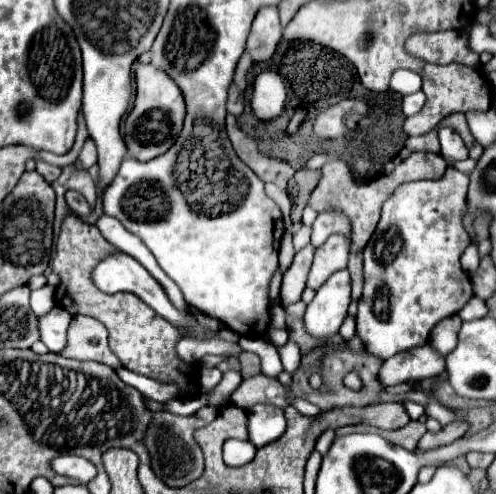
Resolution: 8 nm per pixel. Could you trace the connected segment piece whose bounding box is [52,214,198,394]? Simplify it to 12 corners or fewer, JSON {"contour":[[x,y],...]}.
{"contour":[[66,214],[52,270],[72,316],[104,322],[132,372],[196,394],[182,332],[132,292],[98,292],[90,272],[118,248]]}

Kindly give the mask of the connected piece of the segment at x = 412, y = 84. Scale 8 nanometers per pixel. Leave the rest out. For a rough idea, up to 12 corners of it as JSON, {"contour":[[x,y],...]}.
{"contour":[[396,70],[390,90],[400,96],[414,94],[422,88],[416,72]]}

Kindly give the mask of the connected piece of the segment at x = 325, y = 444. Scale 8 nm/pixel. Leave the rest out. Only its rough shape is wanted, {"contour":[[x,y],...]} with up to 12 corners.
{"contour":[[324,430],[316,440],[316,450],[326,454],[332,440],[334,430]]}

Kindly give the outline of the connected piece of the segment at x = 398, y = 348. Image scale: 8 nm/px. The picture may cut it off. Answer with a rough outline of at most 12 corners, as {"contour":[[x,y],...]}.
{"contour":[[468,176],[384,202],[356,334],[386,360],[474,294]]}

